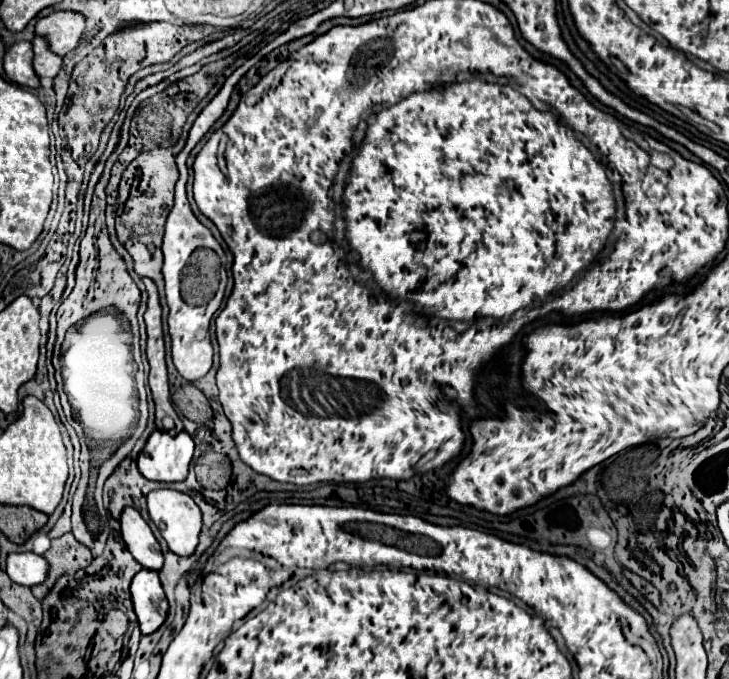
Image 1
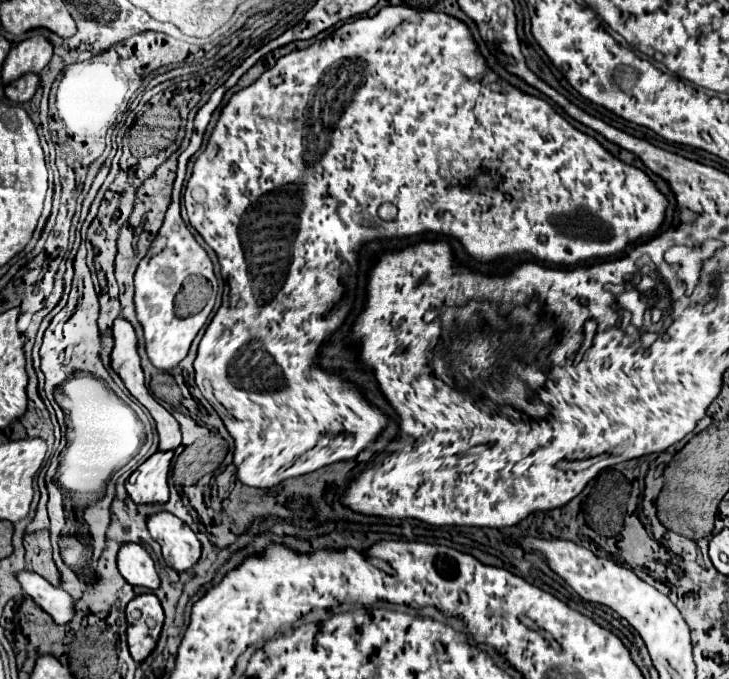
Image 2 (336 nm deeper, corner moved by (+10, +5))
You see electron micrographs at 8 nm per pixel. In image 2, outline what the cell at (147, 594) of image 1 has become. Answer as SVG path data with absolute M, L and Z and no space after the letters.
M139 594L127 604L127 642L135 662L141 662L155 648L161 626L163 608L155 594Z

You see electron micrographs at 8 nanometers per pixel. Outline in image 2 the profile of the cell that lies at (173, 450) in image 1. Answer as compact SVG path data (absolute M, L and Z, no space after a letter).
M157 450L127 478L125 488L133 498L133 502L151 504L151 502L169 500L167 474L169 474L171 458L173 458L173 452Z

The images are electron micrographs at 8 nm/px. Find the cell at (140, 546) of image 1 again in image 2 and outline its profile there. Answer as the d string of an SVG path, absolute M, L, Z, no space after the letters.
M125 542L119 548L117 556L119 572L121 576L135 586L147 586L147 588L157 588L159 586L159 576L153 564L153 558L149 552L137 544L137 542Z

